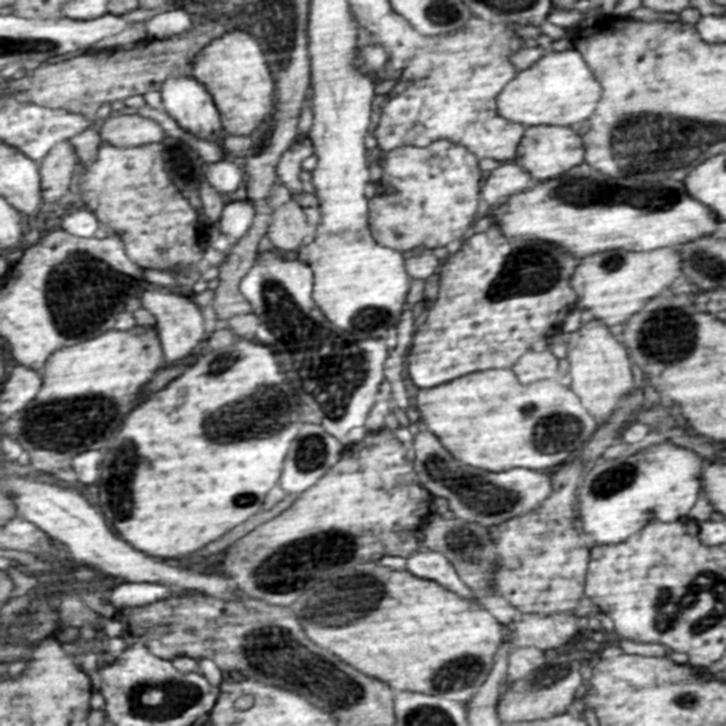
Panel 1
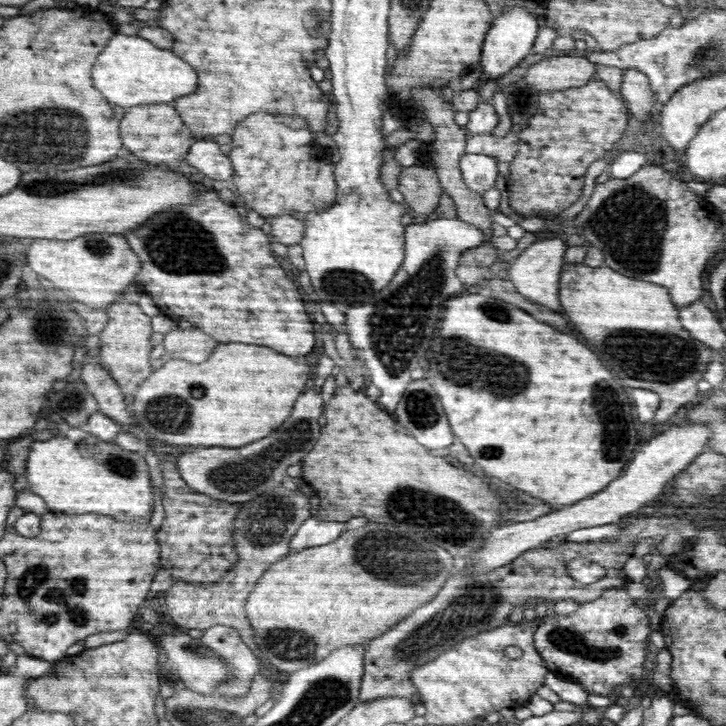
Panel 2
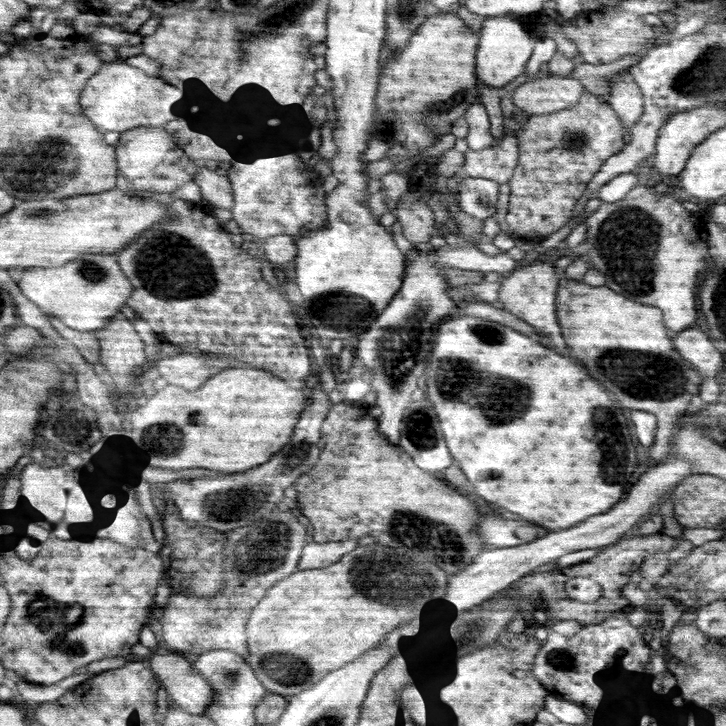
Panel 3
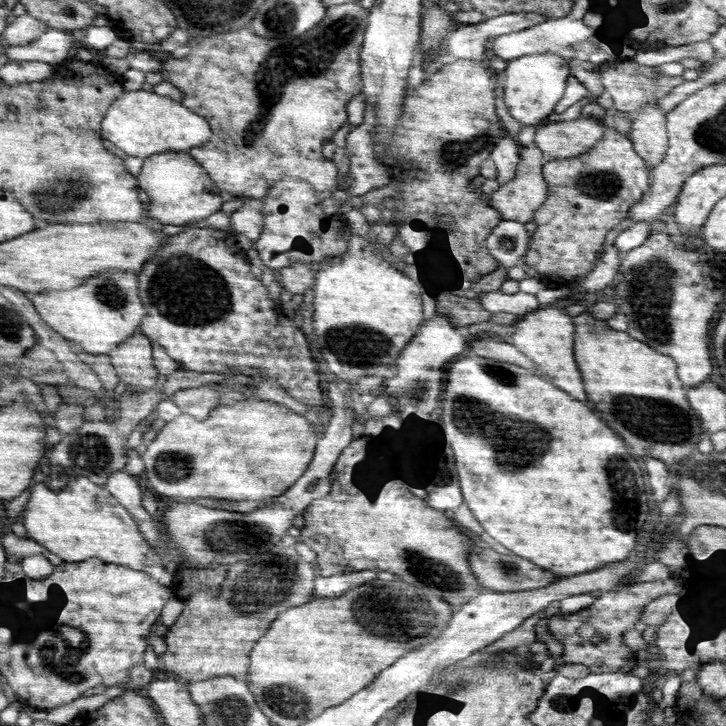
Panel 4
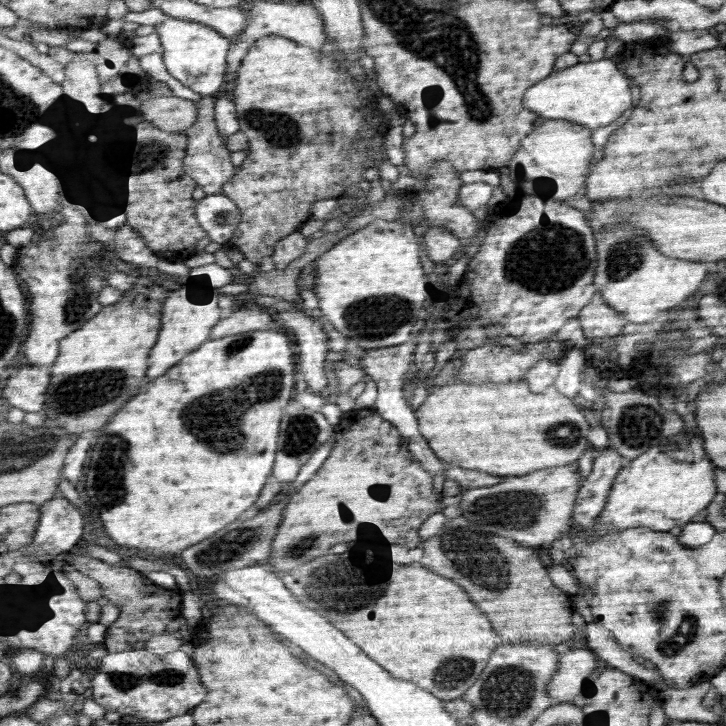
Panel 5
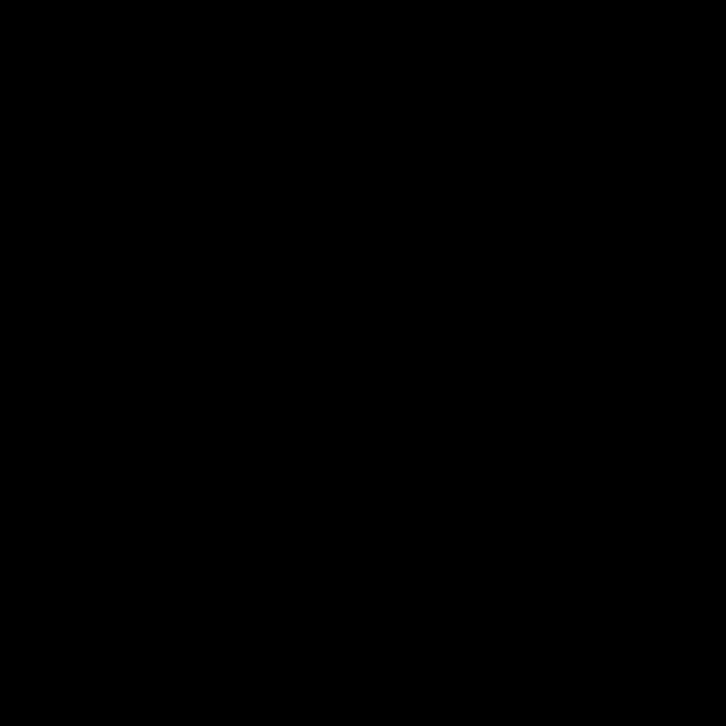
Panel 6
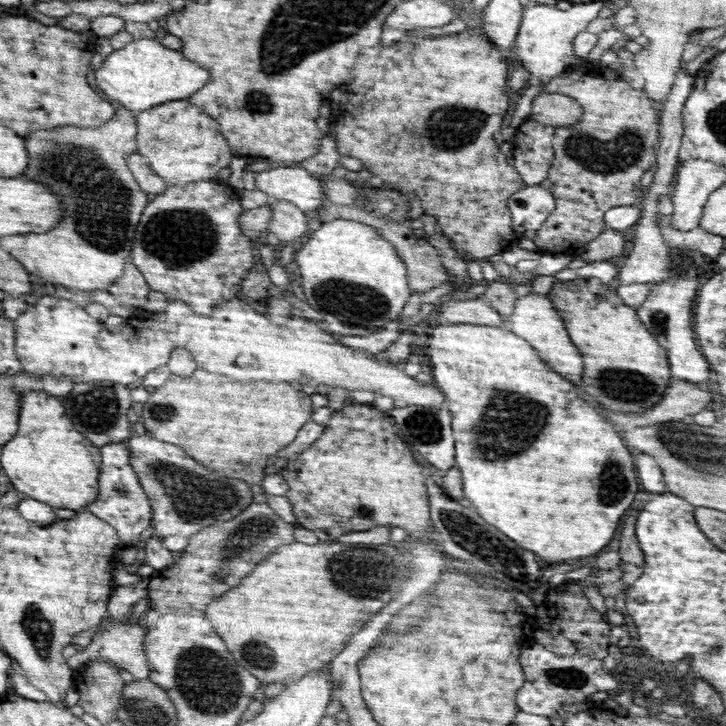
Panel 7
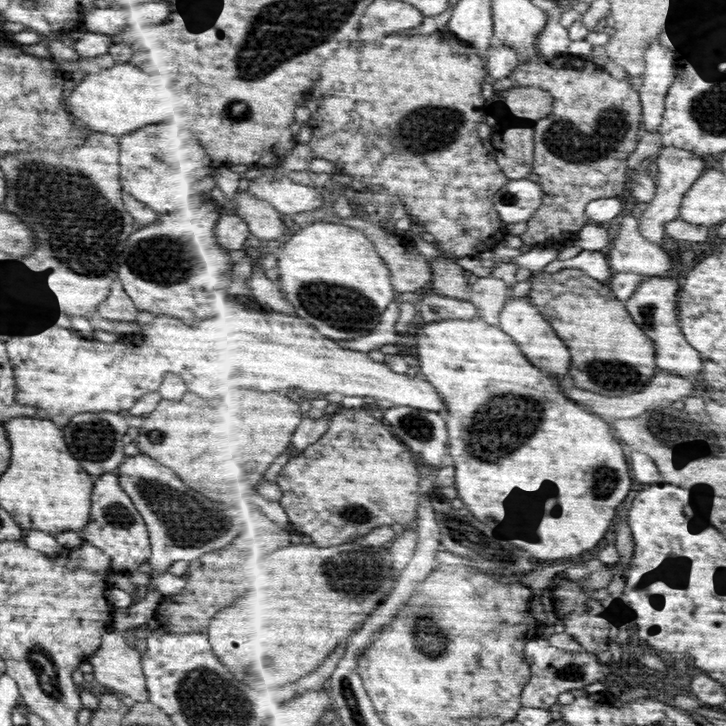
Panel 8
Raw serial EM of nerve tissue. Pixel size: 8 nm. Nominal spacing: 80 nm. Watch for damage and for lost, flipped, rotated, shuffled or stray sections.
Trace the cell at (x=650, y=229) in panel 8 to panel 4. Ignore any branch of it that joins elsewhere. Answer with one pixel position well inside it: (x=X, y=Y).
(x=700, y=192)

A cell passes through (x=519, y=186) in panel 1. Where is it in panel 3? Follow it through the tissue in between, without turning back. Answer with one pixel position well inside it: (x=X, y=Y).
(x=217, y=190)

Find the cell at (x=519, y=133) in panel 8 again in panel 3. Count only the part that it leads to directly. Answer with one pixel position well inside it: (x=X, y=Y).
(x=497, y=163)

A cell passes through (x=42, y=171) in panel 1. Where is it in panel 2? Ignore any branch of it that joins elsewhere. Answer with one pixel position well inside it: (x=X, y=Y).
(x=636, y=89)

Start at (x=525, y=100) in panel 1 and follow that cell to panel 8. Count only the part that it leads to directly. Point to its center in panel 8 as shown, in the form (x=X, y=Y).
(x=120, y=99)

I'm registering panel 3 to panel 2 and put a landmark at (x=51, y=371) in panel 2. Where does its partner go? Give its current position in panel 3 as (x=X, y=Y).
(x=50, y=399)

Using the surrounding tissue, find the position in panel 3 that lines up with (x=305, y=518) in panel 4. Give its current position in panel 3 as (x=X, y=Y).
(x=292, y=484)

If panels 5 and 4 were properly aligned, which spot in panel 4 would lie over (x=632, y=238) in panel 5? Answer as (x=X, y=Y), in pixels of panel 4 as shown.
(x=98, y=268)

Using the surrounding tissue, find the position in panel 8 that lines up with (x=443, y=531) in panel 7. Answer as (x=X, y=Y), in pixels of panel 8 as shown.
(x=442, y=531)

